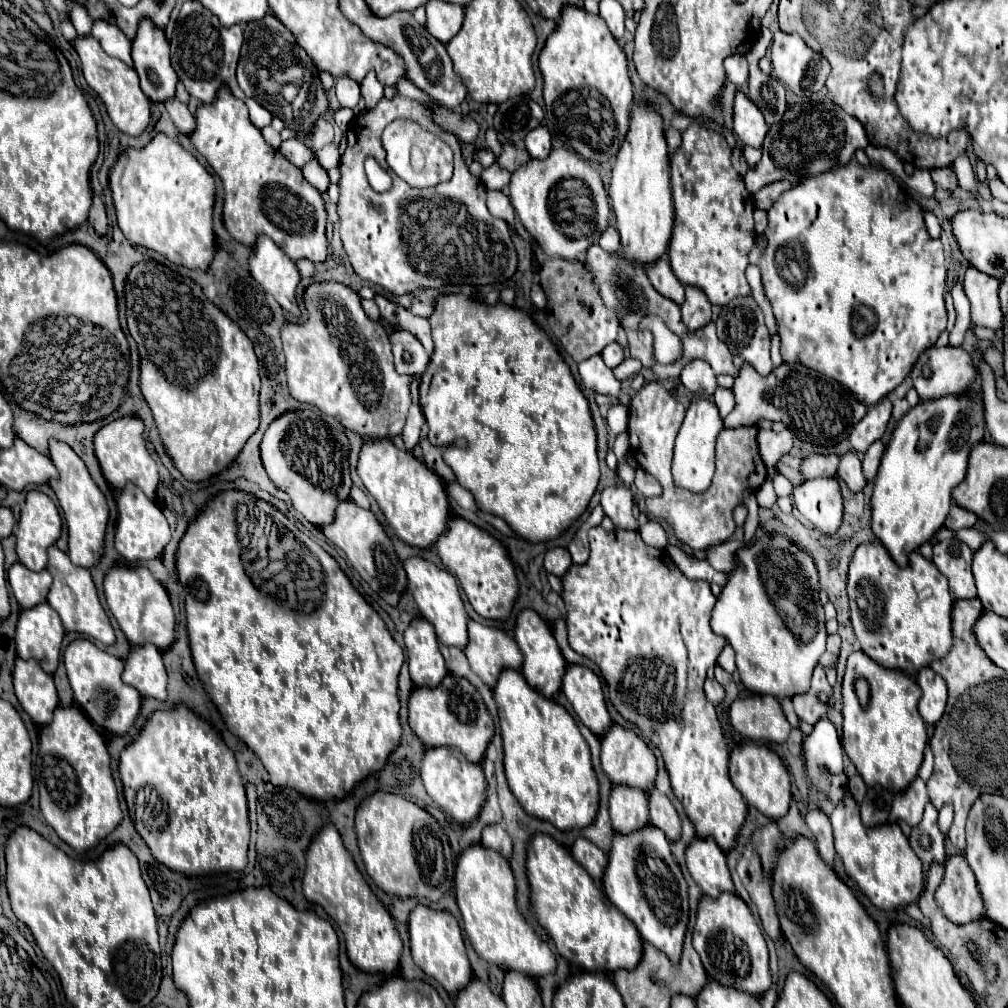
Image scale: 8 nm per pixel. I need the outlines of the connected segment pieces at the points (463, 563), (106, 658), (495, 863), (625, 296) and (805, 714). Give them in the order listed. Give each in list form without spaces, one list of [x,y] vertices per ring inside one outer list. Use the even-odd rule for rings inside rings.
[[[451,516],[447,534],[441,534],[435,546],[441,562],[461,582],[475,612],[489,620],[507,620],[519,592],[519,582],[503,544],[473,522],[459,516]]]
[[[73,640],[67,646],[63,660],[65,660],[65,668],[67,668],[71,688],[73,688],[75,702],[85,710],[85,714],[95,724],[105,724],[101,728],[105,728],[113,734],[125,734],[139,716],[141,694],[133,686],[127,686],[121,680],[121,674],[125,668],[123,660],[99,650],[89,640]],[[107,712],[111,712],[111,714],[107,714]]]
[[[481,844],[463,850],[455,868],[455,894],[465,932],[479,958],[497,964],[503,970],[517,970],[529,978],[541,978],[555,972],[555,954],[535,934],[517,908],[517,886],[507,858]]]
[[[595,244],[595,246],[591,246],[591,248],[587,250],[587,262],[589,262],[593,274],[597,274],[597,284],[599,284],[601,298],[603,298],[609,306],[615,308],[617,318],[619,318],[621,326],[623,326],[625,332],[627,332],[631,358],[641,360],[643,366],[649,366],[661,380],[679,378],[681,362],[677,360],[673,366],[657,364],[657,360],[655,360],[655,356],[653,356],[653,334],[651,334],[651,330],[643,328],[643,324],[641,324],[641,320],[643,320],[647,314],[653,314],[653,316],[659,316],[671,332],[675,332],[677,336],[685,336],[685,334],[689,334],[689,330],[687,330],[687,326],[683,326],[683,322],[681,322],[679,306],[675,306],[675,302],[663,298],[663,296],[651,286],[651,282],[647,280],[645,272],[643,272],[639,266],[633,266],[633,264],[627,262],[623,256],[609,256],[599,244]]]
[[[821,666],[815,668],[813,672],[813,684],[807,694],[799,694],[793,698],[795,712],[801,720],[807,724],[815,724],[823,716],[827,716],[831,708],[831,698],[833,698],[833,688],[825,678],[825,672]]]

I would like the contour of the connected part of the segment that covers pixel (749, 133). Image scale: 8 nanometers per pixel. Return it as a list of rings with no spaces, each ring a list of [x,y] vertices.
[[[741,92],[735,94],[735,108],[733,108],[733,132],[743,146],[761,148],[763,138],[769,126],[761,114],[761,110]]]

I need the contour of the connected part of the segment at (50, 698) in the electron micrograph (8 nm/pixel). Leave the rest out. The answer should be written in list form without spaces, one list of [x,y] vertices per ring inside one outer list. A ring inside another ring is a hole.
[[[17,658],[13,670],[13,684],[19,704],[33,718],[33,722],[41,726],[49,724],[53,718],[53,710],[59,706],[53,676],[39,670],[35,662]]]

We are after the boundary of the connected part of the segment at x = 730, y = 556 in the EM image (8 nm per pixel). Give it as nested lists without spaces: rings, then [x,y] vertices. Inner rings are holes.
[[[725,542],[725,544],[719,544],[715,548],[711,548],[707,552],[707,560],[709,564],[719,570],[719,572],[725,572],[725,574],[731,574],[733,568],[735,568],[735,554],[739,548],[743,548],[745,544],[743,542]]]

